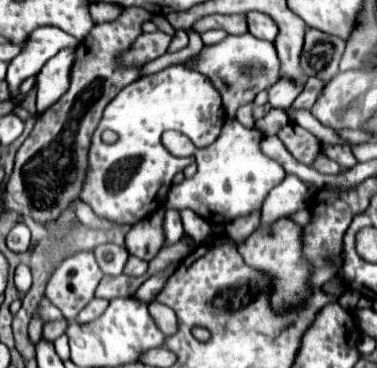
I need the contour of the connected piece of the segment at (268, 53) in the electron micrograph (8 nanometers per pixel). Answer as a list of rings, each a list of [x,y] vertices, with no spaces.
[[[249,32],[243,36],[227,36],[217,44],[203,46],[201,54],[187,60],[183,64],[189,70],[201,72],[211,80],[219,91],[223,108],[228,118],[235,118],[236,111],[245,104],[251,104],[261,90],[271,88],[279,80],[281,62],[277,58],[277,50],[273,42],[259,40]]]

